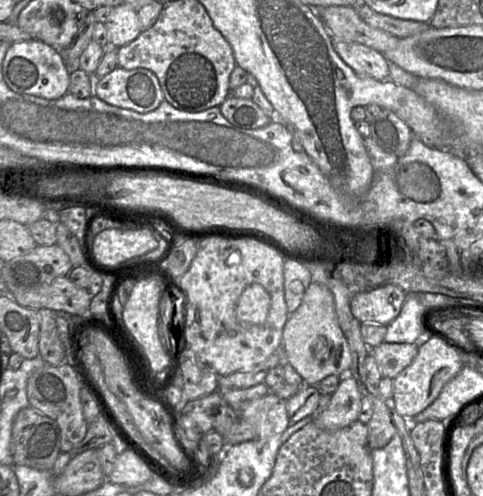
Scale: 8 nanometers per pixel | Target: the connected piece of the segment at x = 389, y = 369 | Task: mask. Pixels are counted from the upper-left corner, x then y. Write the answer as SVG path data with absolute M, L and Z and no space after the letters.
M382 342L369 348L383 378L394 379L416 357L418 344Z

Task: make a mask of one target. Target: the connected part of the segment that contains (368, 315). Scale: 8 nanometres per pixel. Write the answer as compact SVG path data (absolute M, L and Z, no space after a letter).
M395 284L361 291L350 301L353 316L360 322L390 324L400 313L407 293Z

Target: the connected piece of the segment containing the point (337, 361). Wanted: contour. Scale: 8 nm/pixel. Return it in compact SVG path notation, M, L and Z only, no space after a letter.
M312 281L298 309L289 315L282 336L281 354L301 375L305 384L318 385L330 375L346 375L352 357L346 338L338 324L332 292L322 283Z

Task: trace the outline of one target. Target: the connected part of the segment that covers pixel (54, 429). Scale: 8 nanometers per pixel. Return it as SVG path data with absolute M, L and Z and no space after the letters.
M30 405L16 415L10 441L15 465L49 471L60 453L60 430L57 423Z

